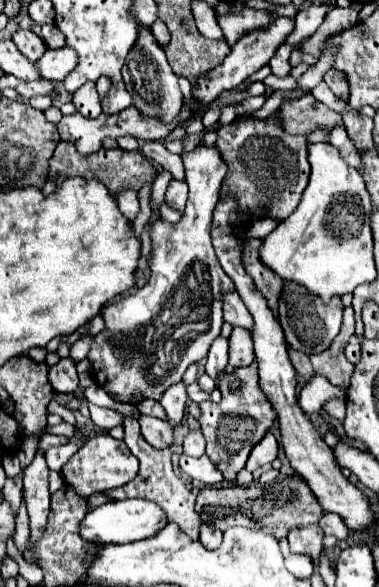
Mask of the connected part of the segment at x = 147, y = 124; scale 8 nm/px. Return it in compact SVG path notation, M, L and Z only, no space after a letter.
M133 106L121 110L119 114L101 114L99 118L85 118L83 114L71 114L71 116L63 116L63 120L59 122L59 136L61 140L73 142L75 148L79 150L79 154L93 154L95 150L99 150L103 146L105 138L121 138L121 136L133 136L137 140L163 140L167 138L167 134L173 130L173 126L163 126L163 122L155 120L147 120L139 114L139 110L135 110Z

